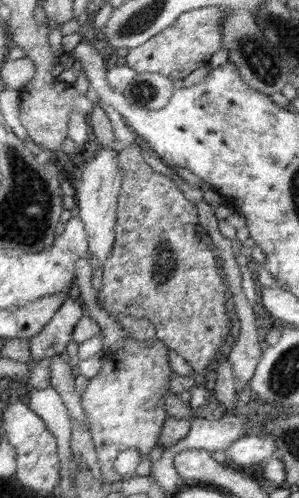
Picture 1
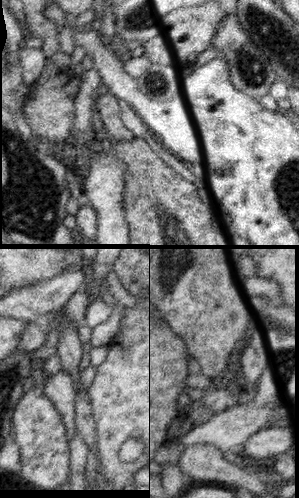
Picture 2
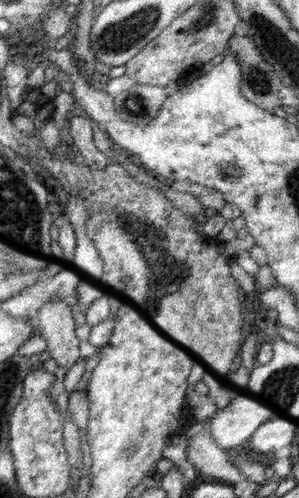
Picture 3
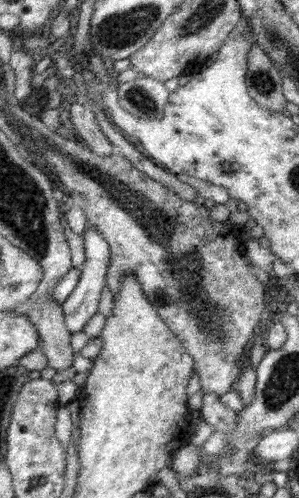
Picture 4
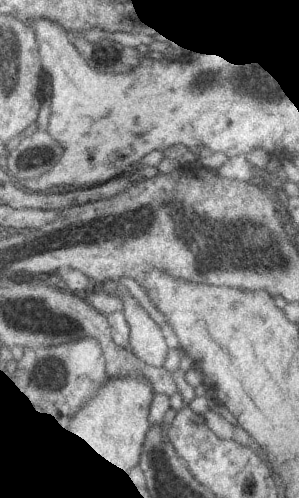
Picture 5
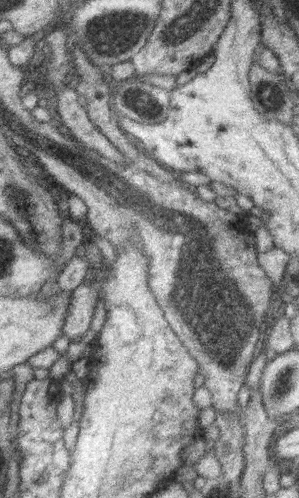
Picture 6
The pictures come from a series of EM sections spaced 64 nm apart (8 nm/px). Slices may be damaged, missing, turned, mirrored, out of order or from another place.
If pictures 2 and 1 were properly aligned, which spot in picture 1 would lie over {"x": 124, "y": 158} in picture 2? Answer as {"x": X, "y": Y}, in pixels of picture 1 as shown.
{"x": 108, "y": 169}

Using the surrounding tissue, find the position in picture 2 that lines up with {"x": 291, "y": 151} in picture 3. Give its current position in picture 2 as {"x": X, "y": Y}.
{"x": 280, "y": 148}

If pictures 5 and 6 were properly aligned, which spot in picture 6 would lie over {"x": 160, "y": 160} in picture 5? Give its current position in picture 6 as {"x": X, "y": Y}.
{"x": 223, "y": 198}

